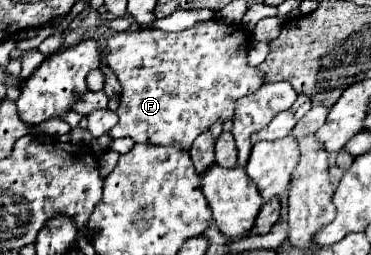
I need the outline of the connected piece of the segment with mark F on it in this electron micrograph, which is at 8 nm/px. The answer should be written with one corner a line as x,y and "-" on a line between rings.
221,21
199,23
179,33
167,33
161,29
117,33
105,45
107,65
123,87
117,107
119,123
109,131
109,135
113,139
131,137
137,143
179,145
183,149
191,149
201,131
208,130
217,120
232,120
235,102
255,93
263,85
263,75
247,65
247,45
249,33
241,25
225,25

